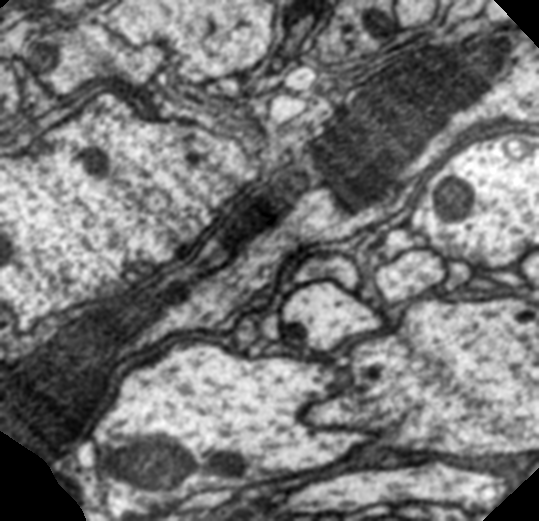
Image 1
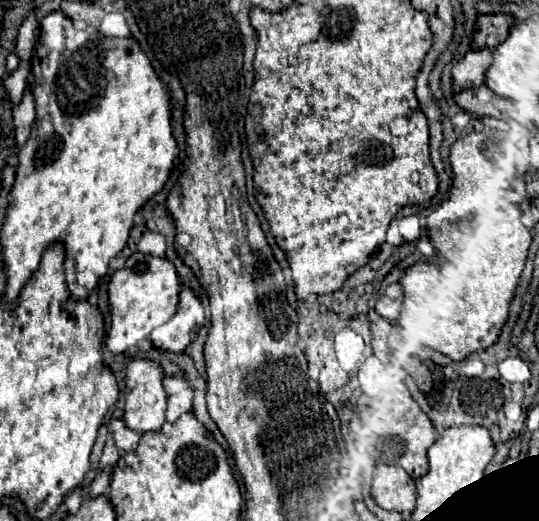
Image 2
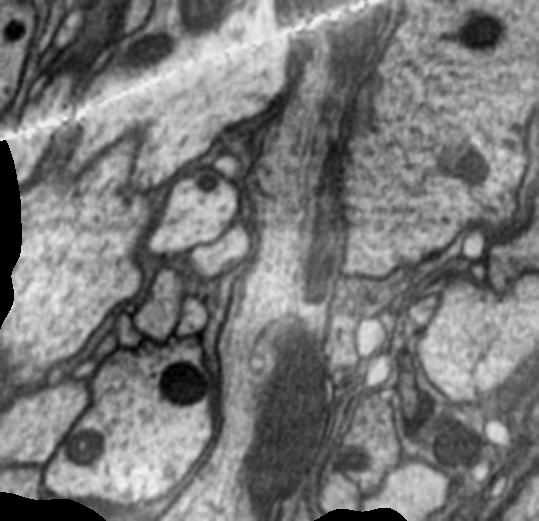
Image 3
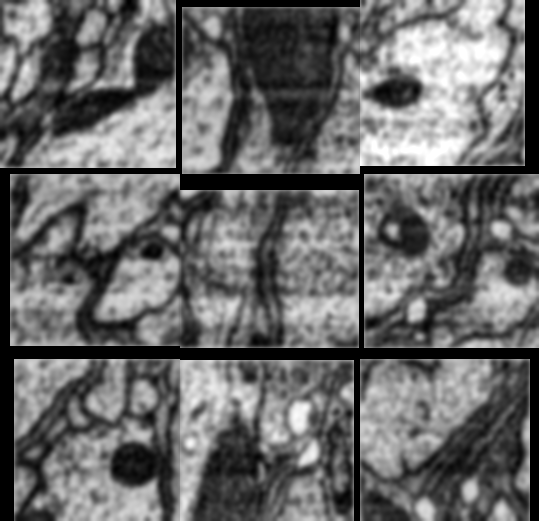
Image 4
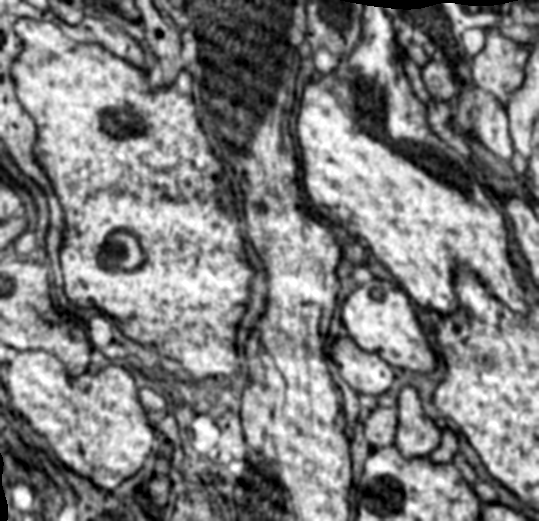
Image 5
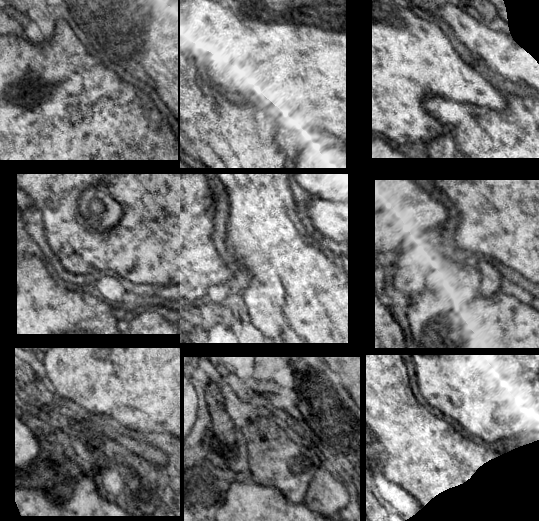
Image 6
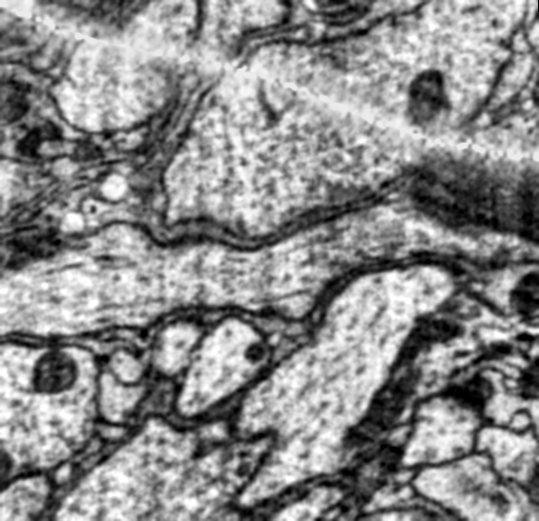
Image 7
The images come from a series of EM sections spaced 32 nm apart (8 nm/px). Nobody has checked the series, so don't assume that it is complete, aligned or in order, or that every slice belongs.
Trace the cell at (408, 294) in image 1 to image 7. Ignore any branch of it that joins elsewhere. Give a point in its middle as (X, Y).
(115, 402)

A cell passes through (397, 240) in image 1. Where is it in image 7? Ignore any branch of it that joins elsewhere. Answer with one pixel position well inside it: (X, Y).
(127, 367)

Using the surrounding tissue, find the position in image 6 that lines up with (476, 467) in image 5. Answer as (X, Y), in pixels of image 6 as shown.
(523, 284)

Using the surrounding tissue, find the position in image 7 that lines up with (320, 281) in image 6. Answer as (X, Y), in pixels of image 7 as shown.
(131, 299)

